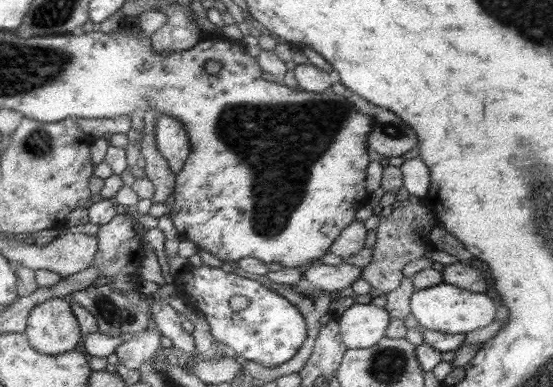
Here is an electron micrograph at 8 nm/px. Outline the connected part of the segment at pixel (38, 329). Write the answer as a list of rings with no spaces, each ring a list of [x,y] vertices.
[[[51,296],[36,305],[26,319],[24,333],[27,336],[31,348],[43,354],[54,356],[63,352],[73,351],[75,345],[80,342],[83,334],[70,310],[69,300]]]

